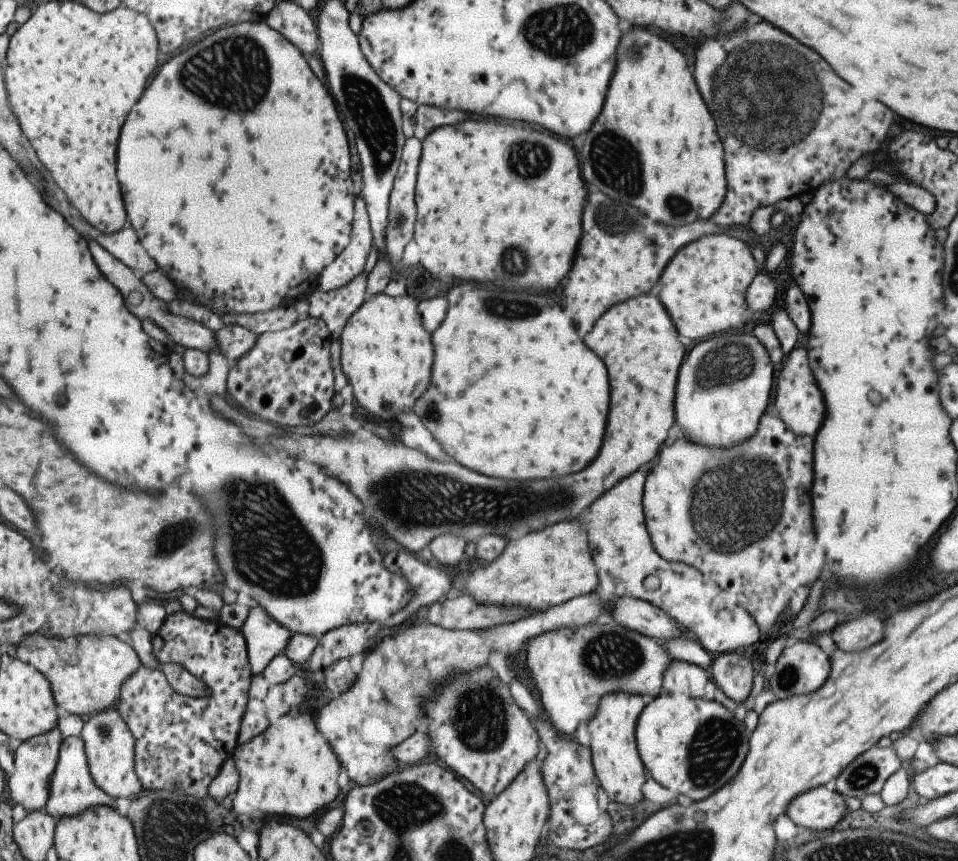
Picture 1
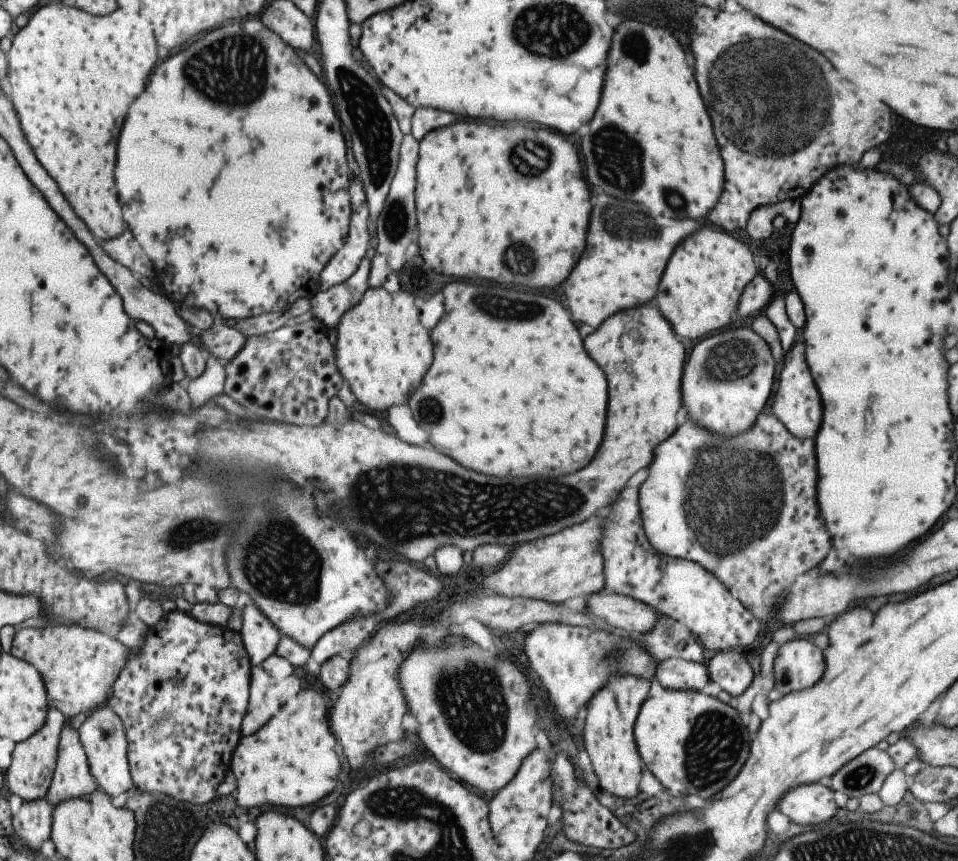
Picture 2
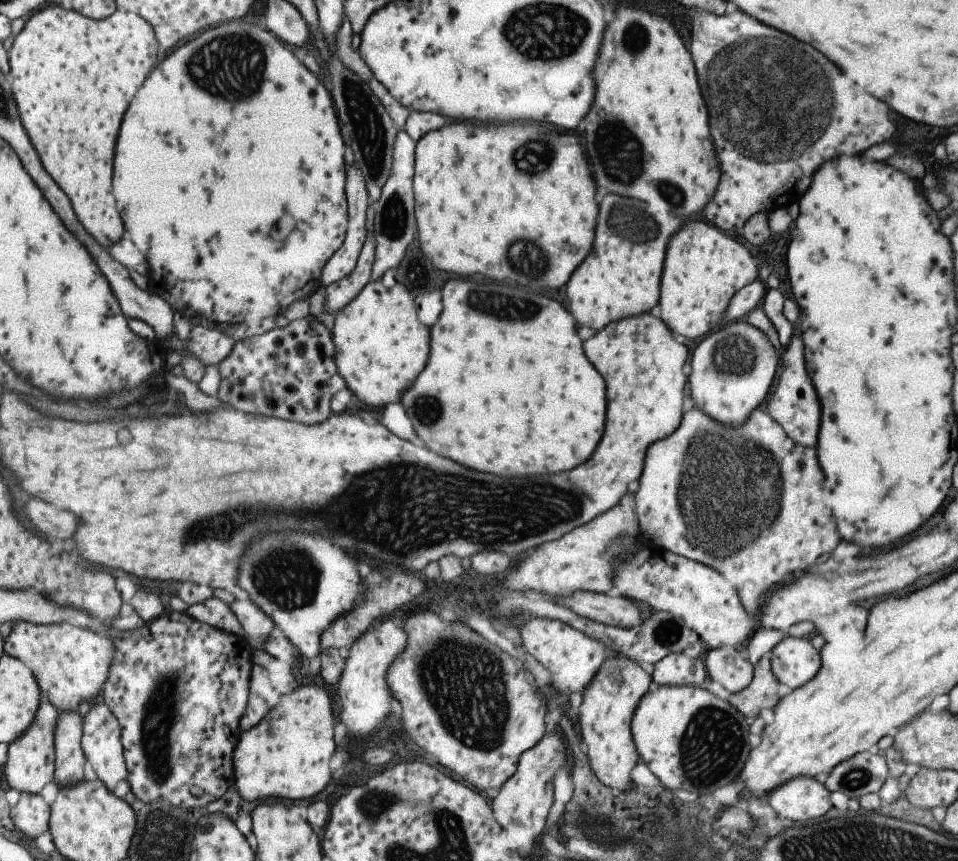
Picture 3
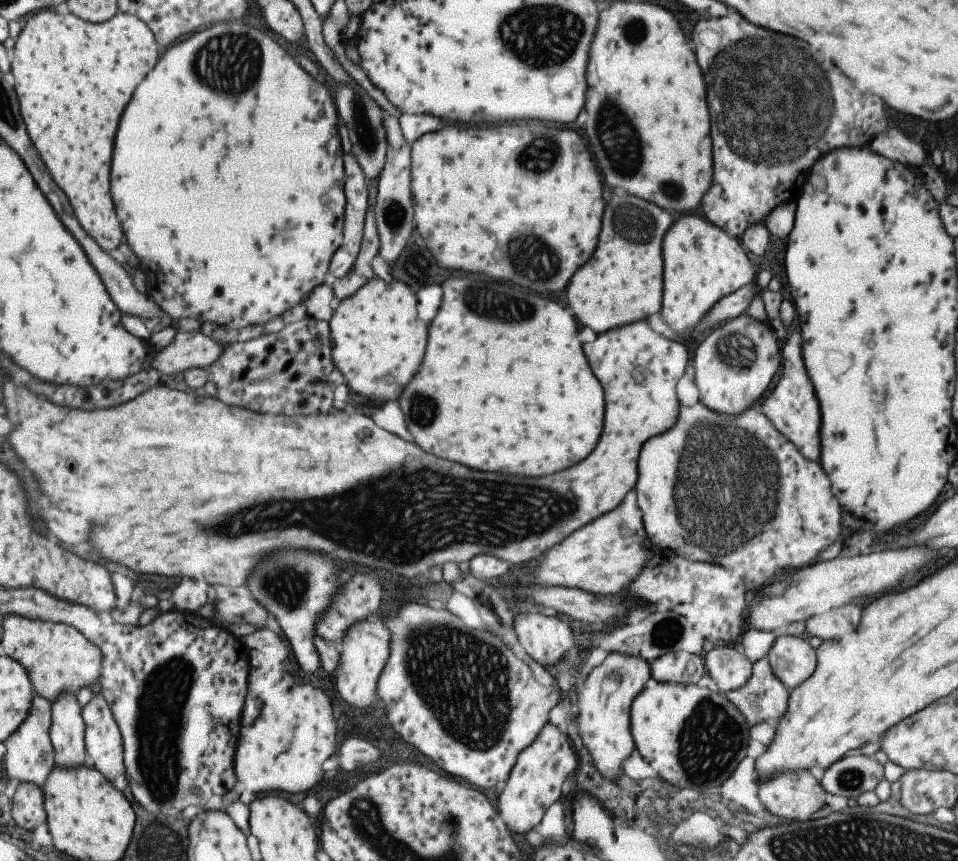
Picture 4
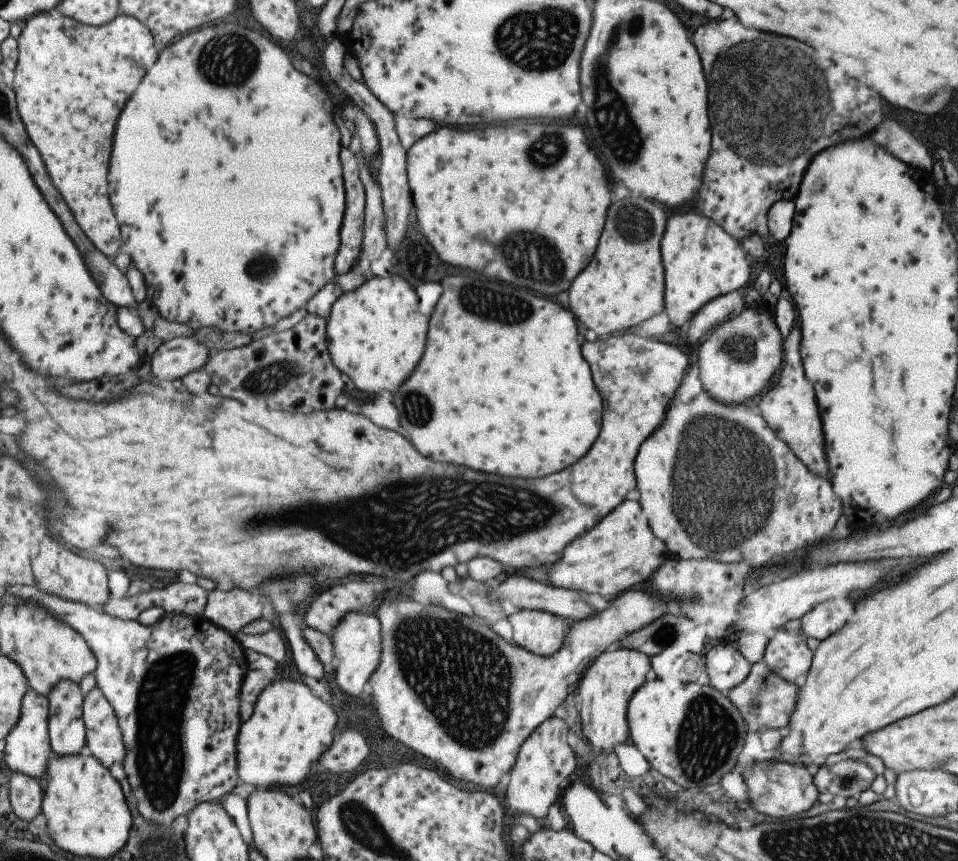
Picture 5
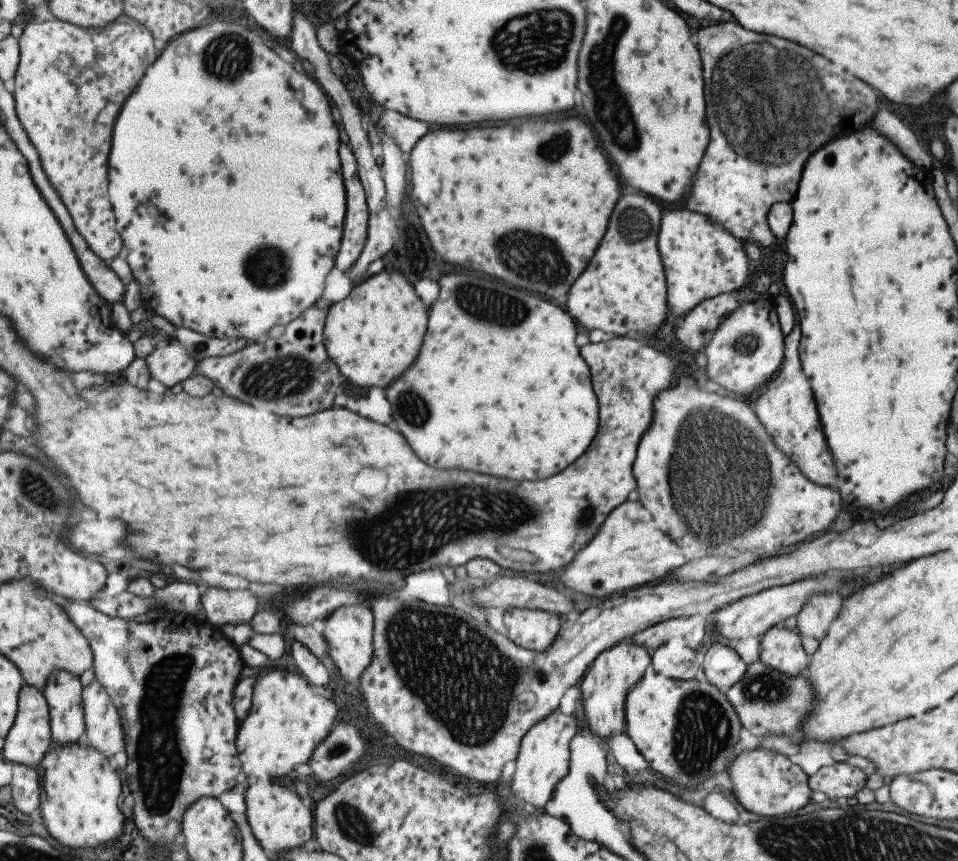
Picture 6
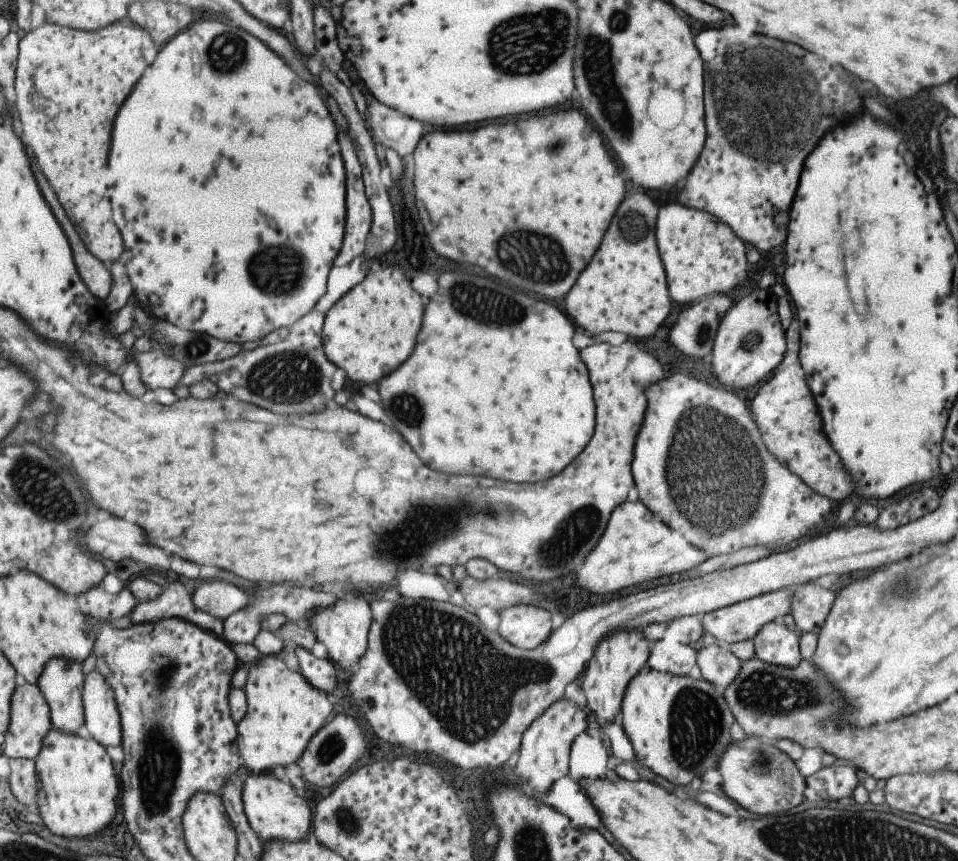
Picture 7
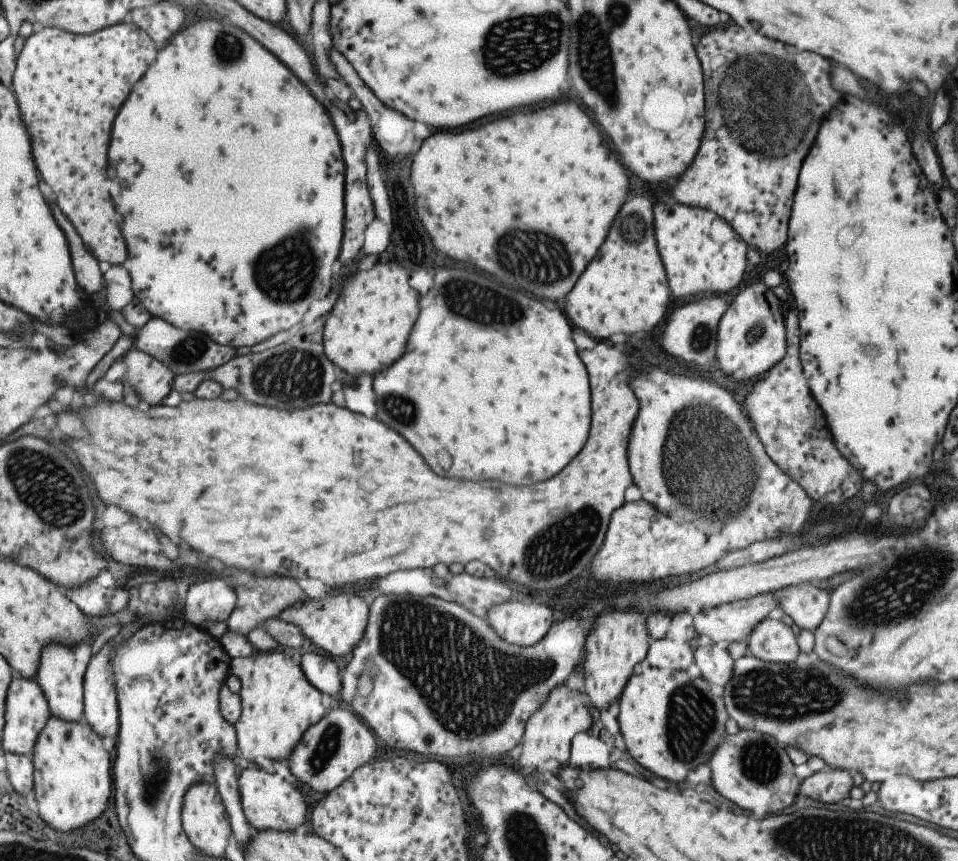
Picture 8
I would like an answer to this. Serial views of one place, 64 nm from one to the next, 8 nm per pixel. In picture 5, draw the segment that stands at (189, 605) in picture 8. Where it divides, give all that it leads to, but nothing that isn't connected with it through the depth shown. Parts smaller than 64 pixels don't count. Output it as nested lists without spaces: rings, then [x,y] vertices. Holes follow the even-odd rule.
[[[213,589],[207,593],[201,616],[216,627],[229,630],[231,626],[240,626],[261,617],[261,605],[246,589]]]

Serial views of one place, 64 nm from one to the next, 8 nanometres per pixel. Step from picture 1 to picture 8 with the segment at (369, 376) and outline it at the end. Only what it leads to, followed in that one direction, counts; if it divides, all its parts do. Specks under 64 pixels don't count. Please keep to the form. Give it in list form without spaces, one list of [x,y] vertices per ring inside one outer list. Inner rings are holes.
[[[377,262],[361,272],[351,273],[343,283],[341,292],[337,295],[329,316],[324,320],[322,328],[322,347],[325,356],[342,372],[349,376],[359,376],[359,372],[379,372],[395,362],[405,348],[407,334],[417,316],[417,292],[408,283],[409,274],[397,266],[395,262]]]

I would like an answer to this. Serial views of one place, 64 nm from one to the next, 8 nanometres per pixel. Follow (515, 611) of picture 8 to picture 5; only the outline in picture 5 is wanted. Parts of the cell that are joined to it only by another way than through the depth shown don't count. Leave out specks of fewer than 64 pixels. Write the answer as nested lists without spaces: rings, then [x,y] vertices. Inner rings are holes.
[[[520,609],[506,617],[515,645],[536,655],[555,652],[566,633],[567,621],[537,609]]]

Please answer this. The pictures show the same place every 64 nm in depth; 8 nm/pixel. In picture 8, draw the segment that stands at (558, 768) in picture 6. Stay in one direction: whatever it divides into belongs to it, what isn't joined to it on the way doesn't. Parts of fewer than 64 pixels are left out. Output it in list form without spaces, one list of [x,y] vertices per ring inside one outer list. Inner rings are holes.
[[[561,683],[559,686],[551,689],[546,699],[537,707],[537,710],[529,716],[524,726],[522,734],[521,756],[518,756],[518,770],[525,777],[525,770],[537,768],[541,764],[545,764],[545,768],[549,770],[551,766],[547,764],[547,760],[557,760],[559,764],[563,764],[567,760],[567,754],[570,754],[570,742],[575,734],[588,731],[591,726],[591,716],[583,702],[581,694],[577,690],[569,689],[567,683]]]

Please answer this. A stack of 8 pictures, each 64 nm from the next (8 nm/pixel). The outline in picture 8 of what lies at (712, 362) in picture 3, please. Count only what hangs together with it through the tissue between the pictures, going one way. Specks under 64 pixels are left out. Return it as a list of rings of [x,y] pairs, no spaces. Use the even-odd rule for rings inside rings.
[[[759,281],[737,292],[721,315],[716,330],[715,356],[725,377],[755,380],[783,358],[786,346],[784,316],[771,289]]]

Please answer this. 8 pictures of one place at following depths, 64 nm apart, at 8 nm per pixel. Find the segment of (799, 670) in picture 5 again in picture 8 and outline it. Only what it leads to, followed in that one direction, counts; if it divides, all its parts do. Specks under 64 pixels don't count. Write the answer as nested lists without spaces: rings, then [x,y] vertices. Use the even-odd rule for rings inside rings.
[[[778,616],[757,621],[745,641],[747,654],[768,663],[790,663],[799,651],[796,635],[778,620]]]

